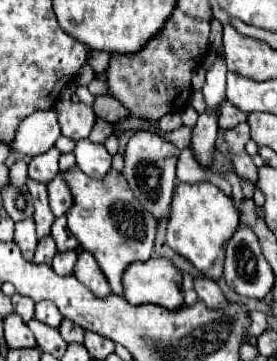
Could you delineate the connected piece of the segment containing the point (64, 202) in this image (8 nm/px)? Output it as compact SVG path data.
M56 176L52 182L48 182L48 200L50 200L50 208L56 218L66 214L66 210L70 208L72 196L70 196L68 186L64 184L62 176Z

